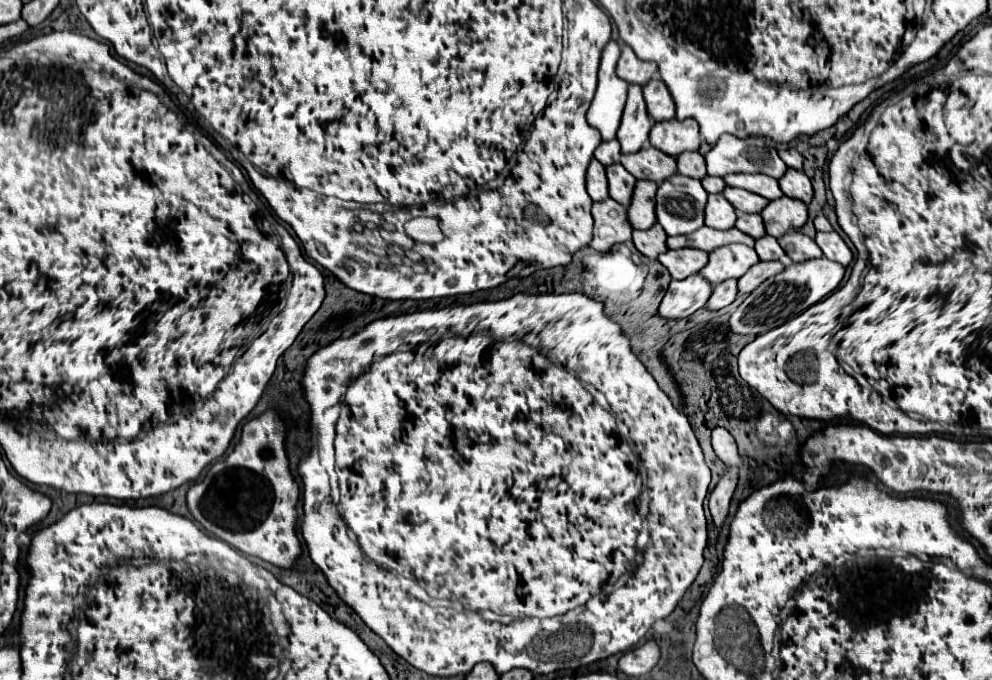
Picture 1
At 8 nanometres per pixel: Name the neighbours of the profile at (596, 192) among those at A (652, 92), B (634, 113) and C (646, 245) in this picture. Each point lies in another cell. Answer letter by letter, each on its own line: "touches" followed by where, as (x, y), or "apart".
A: apart
B: apart
C: apart

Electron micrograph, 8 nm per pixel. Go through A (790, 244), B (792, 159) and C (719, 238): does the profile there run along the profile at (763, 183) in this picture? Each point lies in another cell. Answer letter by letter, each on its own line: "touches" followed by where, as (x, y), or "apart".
A: apart
B: apart
C: apart

